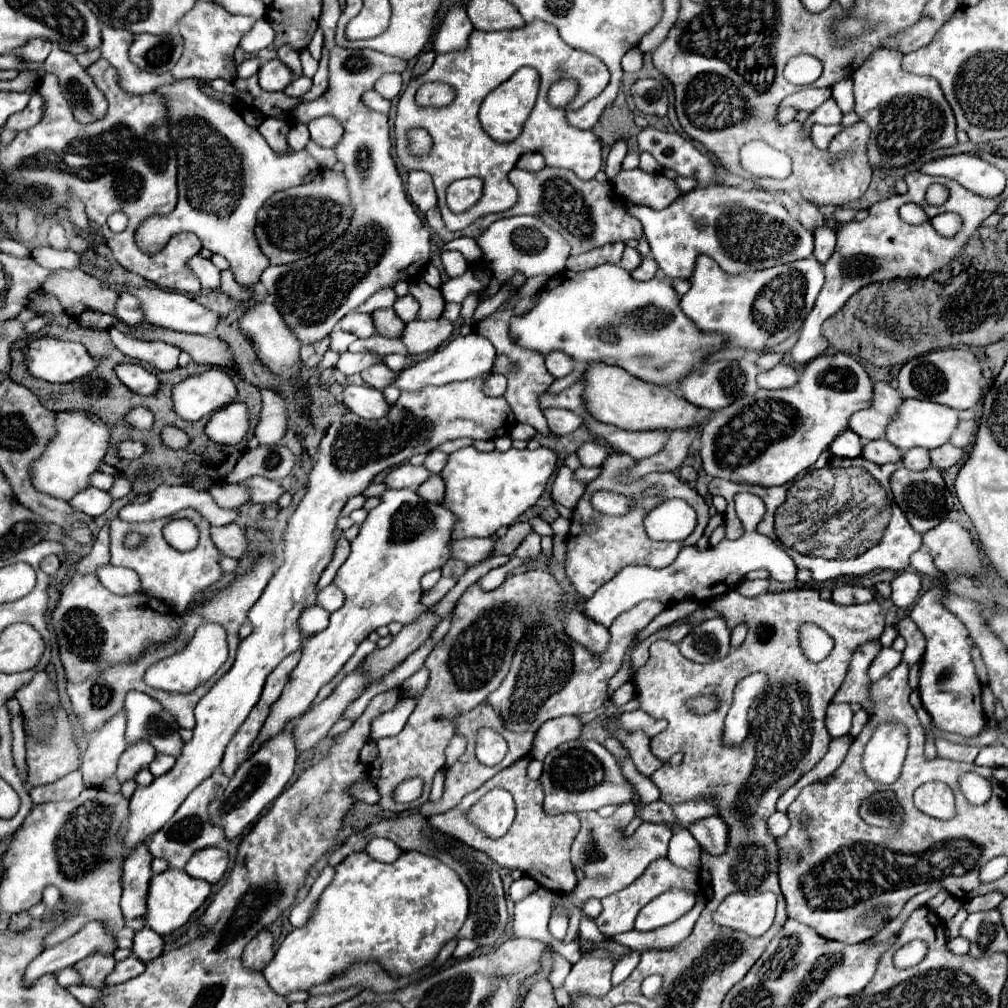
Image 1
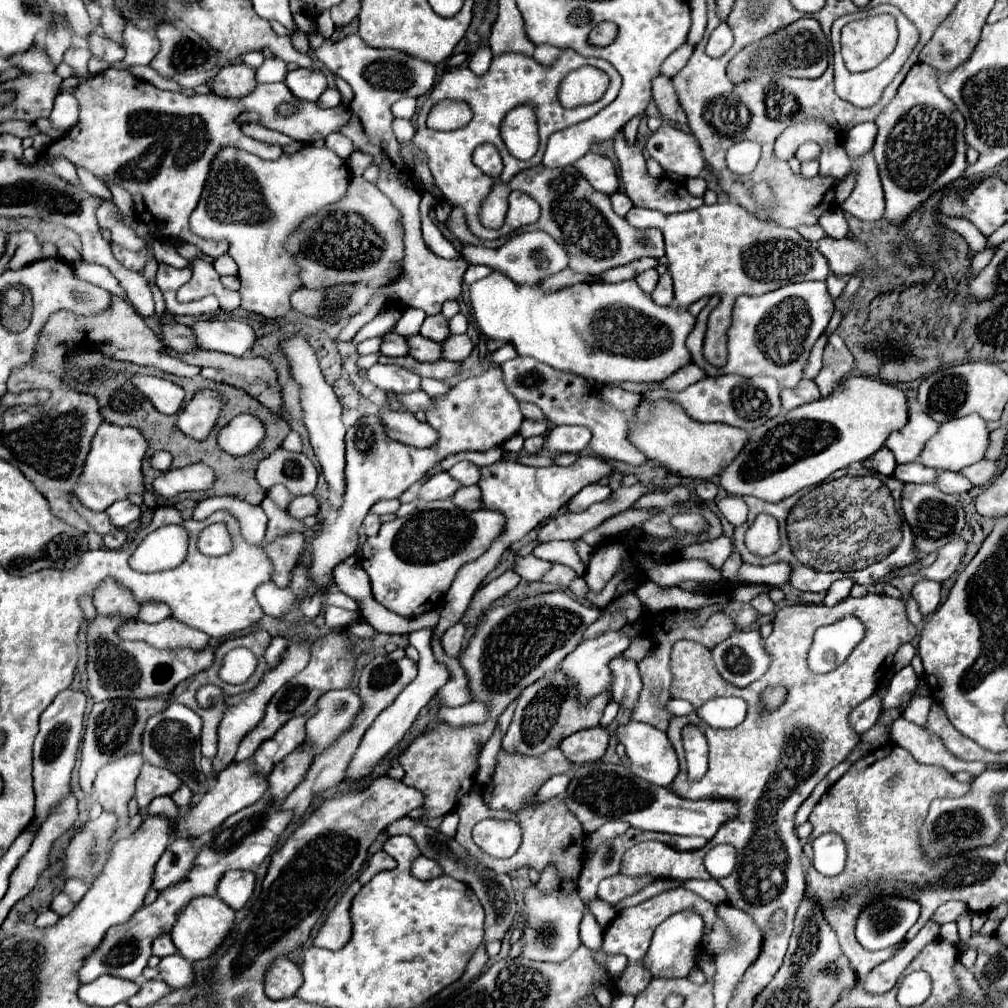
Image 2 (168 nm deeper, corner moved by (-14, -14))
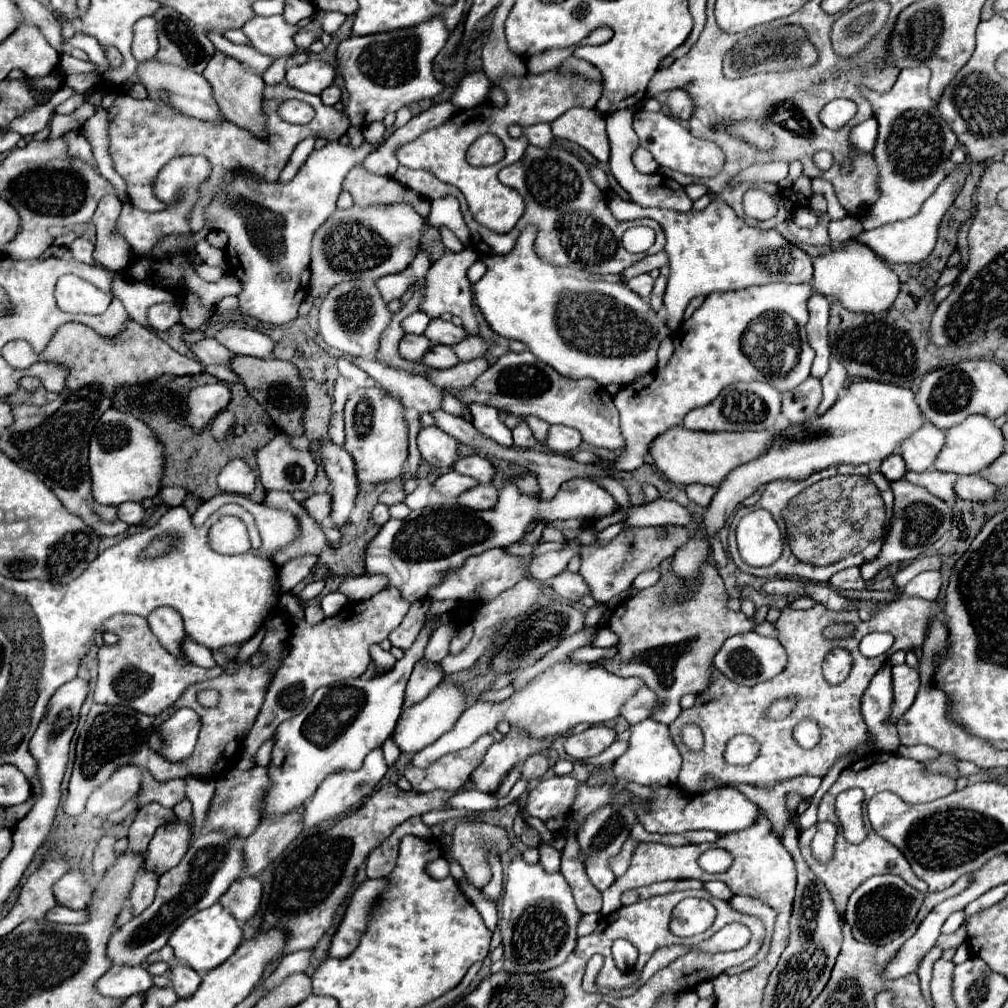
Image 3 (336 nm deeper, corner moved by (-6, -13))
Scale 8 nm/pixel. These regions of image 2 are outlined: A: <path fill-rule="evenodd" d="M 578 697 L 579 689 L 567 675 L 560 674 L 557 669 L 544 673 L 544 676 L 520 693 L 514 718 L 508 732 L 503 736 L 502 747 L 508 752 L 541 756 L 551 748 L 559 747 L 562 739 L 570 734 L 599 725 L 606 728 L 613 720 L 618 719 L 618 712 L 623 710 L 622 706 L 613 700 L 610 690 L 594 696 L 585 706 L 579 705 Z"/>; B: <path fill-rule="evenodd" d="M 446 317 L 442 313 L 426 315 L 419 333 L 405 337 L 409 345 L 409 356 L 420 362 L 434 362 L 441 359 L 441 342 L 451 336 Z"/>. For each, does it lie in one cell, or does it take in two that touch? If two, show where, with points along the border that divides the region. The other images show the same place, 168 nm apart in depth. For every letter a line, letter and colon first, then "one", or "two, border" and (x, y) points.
A: two, border (612, 699), (603, 708), (599, 718), (600, 724)
B: two, border (419, 334), (430, 339), (440, 343)

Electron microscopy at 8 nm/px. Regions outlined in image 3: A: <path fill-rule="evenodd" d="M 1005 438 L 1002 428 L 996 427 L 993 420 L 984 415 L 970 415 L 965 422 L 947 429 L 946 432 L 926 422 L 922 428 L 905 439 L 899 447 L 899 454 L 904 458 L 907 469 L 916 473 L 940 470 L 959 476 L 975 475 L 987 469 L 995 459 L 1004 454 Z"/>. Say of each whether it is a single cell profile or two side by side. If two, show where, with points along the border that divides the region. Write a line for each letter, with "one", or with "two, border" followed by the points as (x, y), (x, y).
A: two, border (945, 432), (945, 442), (933, 462), (935, 469)

